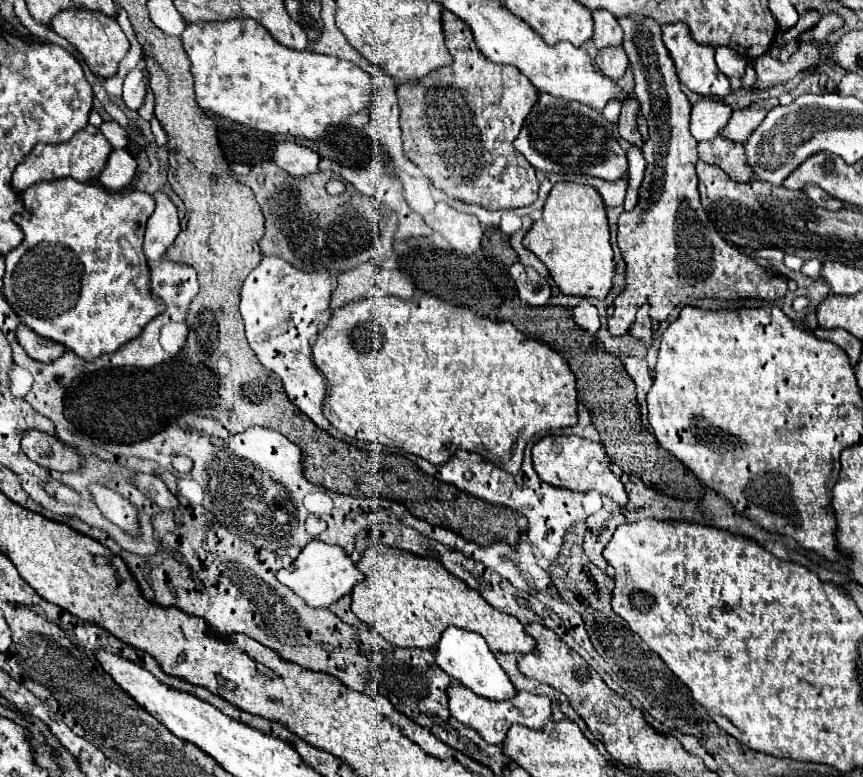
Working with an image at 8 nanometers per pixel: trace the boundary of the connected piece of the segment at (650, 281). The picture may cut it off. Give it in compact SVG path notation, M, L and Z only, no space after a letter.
M628 16L618 20L624 30L626 54L632 64L632 72L636 78L634 96L642 106L642 116L650 126L650 138L642 146L646 158L646 176L640 186L640 200L632 212L622 212L618 220L618 246L626 260L626 290L614 302L614 314L608 320L608 330L614 336L622 336L634 322L636 312L642 304L650 304L650 318L668 318L670 312L684 304L688 298L762 298L762 300L778 300L788 288L786 280L780 276L768 276L754 260L740 254L732 244L728 244L708 220L698 192L698 142L690 134L690 102L680 88L680 80L674 72L674 62L670 60L664 44L660 26L646 16Z

